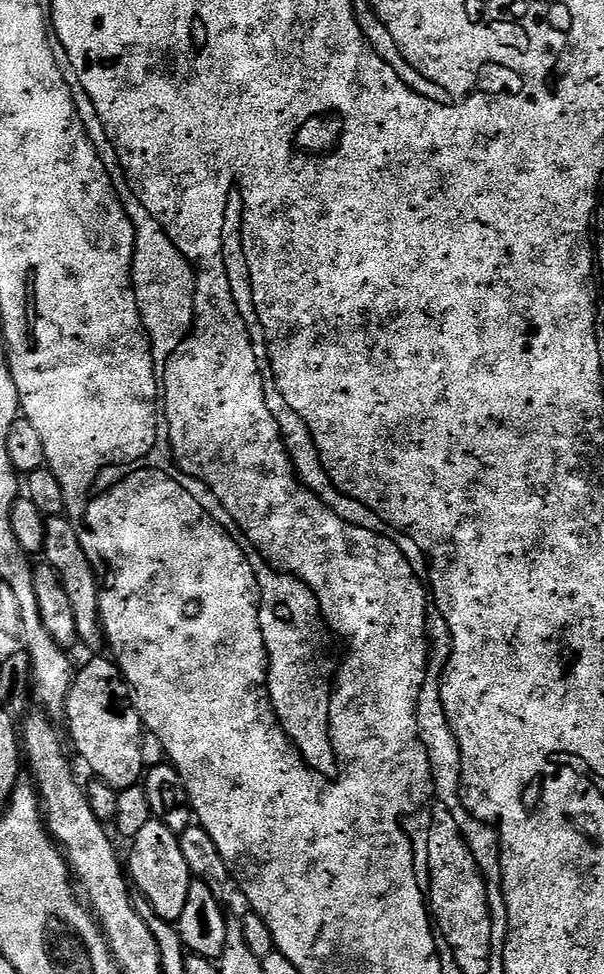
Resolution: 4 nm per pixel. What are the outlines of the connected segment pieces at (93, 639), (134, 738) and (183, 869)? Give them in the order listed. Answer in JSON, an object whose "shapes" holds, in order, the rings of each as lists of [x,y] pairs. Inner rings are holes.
{"shapes":[[[[53,516],[46,523],[43,559],[58,570],[62,578],[62,586],[66,586],[66,594],[70,598],[70,606],[74,606],[74,620],[78,622],[79,643],[96,644],[105,639],[100,623],[100,586],[97,569],[88,561],[88,555],[82,550],[76,527],[64,516]]],[[[111,659],[92,660],[74,676],[63,715],[68,716],[68,732],[76,752],[88,763],[91,775],[111,788],[135,788],[146,772],[144,748],[140,745],[140,715],[131,703],[124,701],[130,689],[117,665]]],[[[159,818],[146,822],[146,826],[131,837],[132,849],[128,852],[128,860],[126,856],[126,872],[135,891],[140,891],[139,895],[150,902],[157,916],[169,922],[178,922],[182,918],[182,910],[186,910],[186,894],[190,894],[194,877],[182,855],[180,837],[175,831],[172,833],[172,827],[171,823]]]]}

